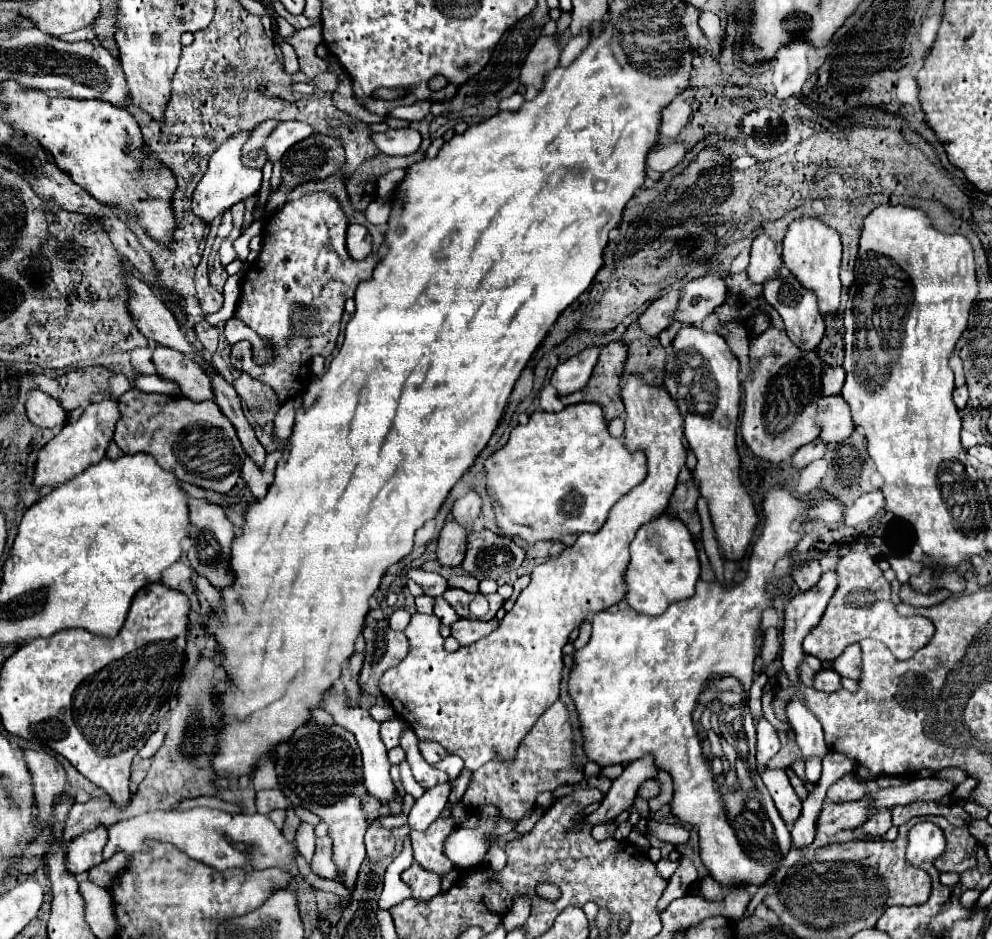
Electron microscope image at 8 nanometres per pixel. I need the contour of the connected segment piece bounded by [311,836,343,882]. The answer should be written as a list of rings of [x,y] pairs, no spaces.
[[[329,836],[317,838],[315,856],[311,860],[311,870],[317,876],[321,876],[321,878],[343,882],[343,876],[335,870],[335,862],[333,862],[333,840]]]

